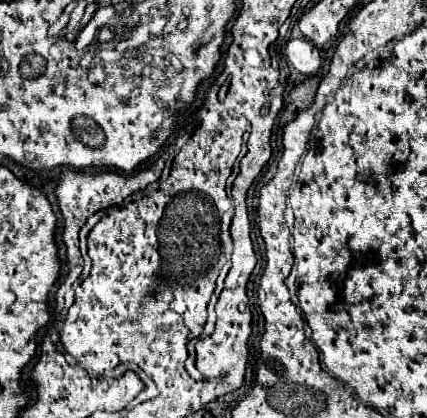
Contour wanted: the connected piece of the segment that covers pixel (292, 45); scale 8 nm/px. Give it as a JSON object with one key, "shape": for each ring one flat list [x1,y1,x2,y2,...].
{"shape":[[290,39,286,44,289,63,304,75,312,75,320,67,320,51,306,39]]}

